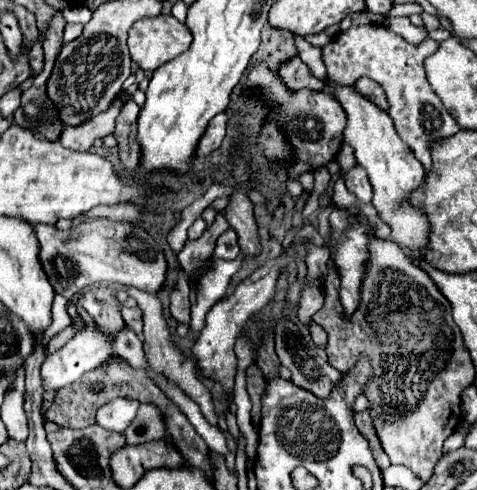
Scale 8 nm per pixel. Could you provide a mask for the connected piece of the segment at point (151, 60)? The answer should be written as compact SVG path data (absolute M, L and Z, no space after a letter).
M160 14L156 18L144 18L144 20L136 22L128 32L130 56L146 74L152 74L154 70L158 70L160 66L164 66L172 58L180 56L190 44L192 44L190 30L182 22L178 22L172 14L166 14L166 16Z

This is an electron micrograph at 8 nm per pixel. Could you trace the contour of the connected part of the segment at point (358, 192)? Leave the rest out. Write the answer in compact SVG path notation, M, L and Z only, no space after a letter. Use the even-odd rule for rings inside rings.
M356 166L352 168L346 176L346 188L364 204L370 204L372 202L372 186L370 186L370 180L368 180L368 174L364 172L364 168Z

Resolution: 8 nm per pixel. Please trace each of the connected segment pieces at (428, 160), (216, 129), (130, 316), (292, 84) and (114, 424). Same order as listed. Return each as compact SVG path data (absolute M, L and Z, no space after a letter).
M376 24L354 26L338 34L336 40L322 48L322 60L328 70L328 80L340 86L350 86L354 82L352 78L368 76L384 88L390 104L388 114L392 116L396 132L412 148L414 156L422 162L426 172L432 170L432 142L460 132L460 126L448 114L426 78L424 60L432 52L436 52L436 48L436 40L426 38L420 44L410 44L402 36L396 36L392 30Z
M224 112L210 120L210 124L206 128L206 134L200 140L196 156L206 156L206 154L214 152L216 148L220 148L224 136L226 136L226 124L228 124L228 116Z
M122 308L122 318L130 330L134 330L138 336L142 336L142 316L140 316L138 308Z
M294 56L292 60L288 60L286 64L280 66L280 78L284 80L284 84L290 92L298 92L304 88L318 92L324 88L324 82L318 80L298 56Z
M126 398L112 400L110 404L106 404L98 410L96 424L100 424L106 430L112 430L112 432L124 432L124 428L136 416L136 410L138 410L138 402L134 402L134 400L126 400Z

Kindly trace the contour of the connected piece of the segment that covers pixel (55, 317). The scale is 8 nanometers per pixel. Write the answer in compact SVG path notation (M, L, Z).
M55 295L52 305L52 324L44 332L42 345L45 354L47 354L47 345L49 341L64 328L72 324L72 319L67 313L67 299Z

